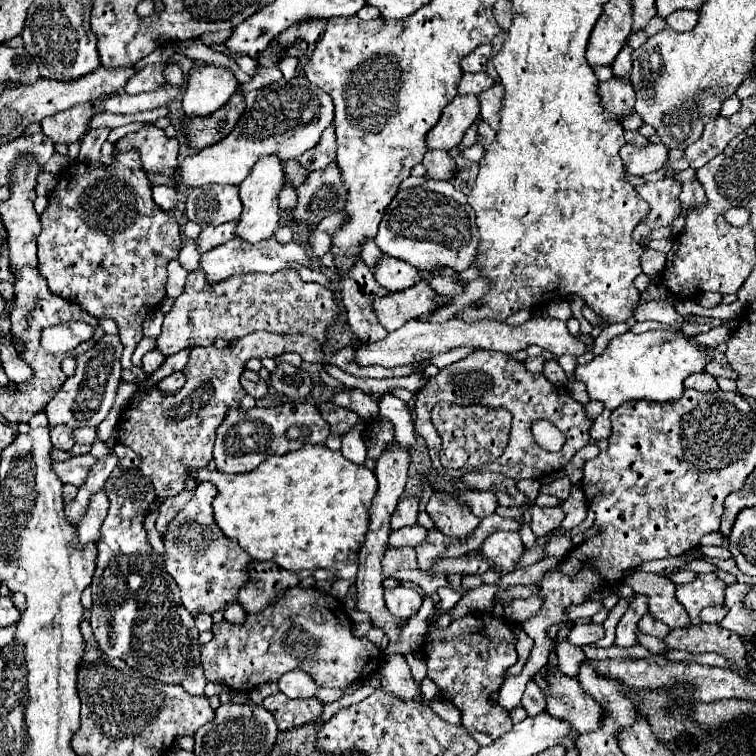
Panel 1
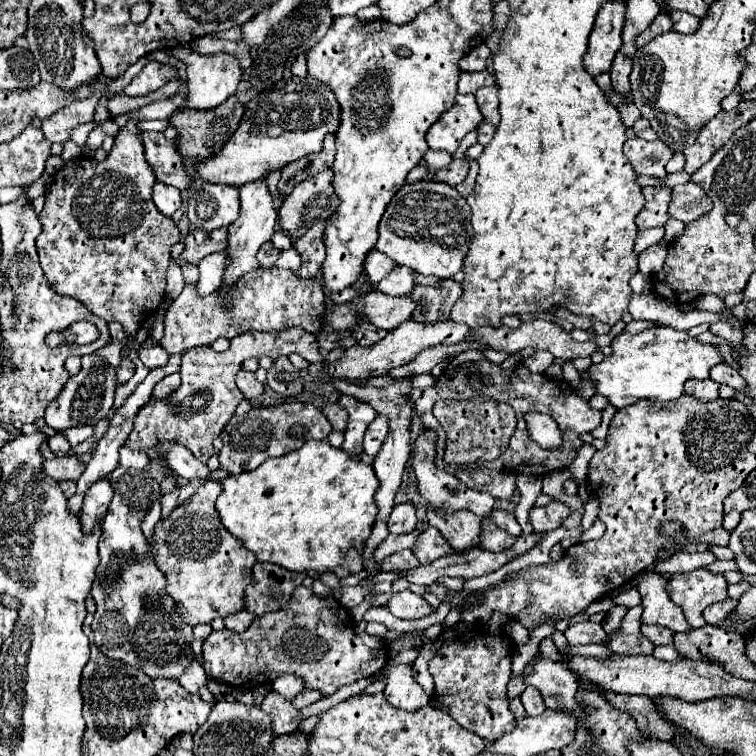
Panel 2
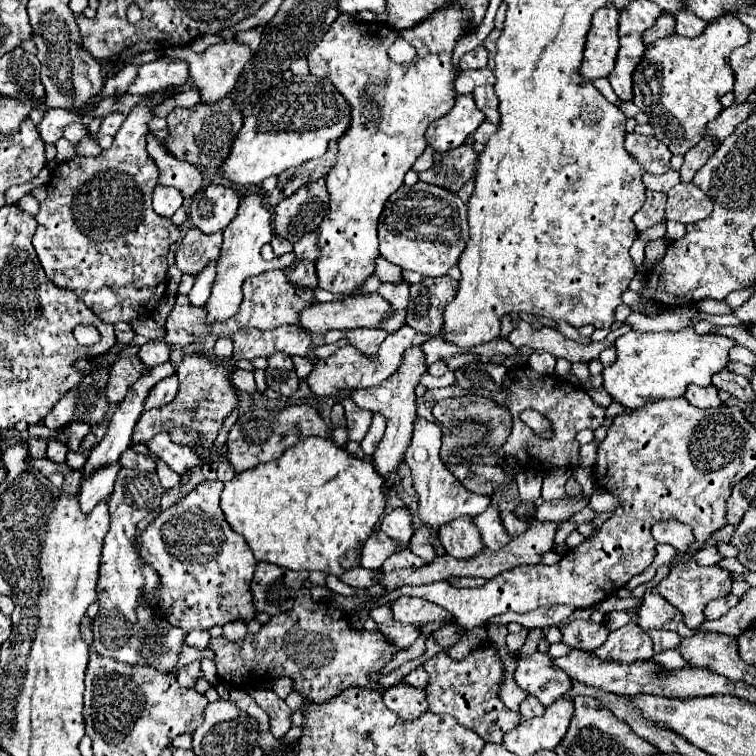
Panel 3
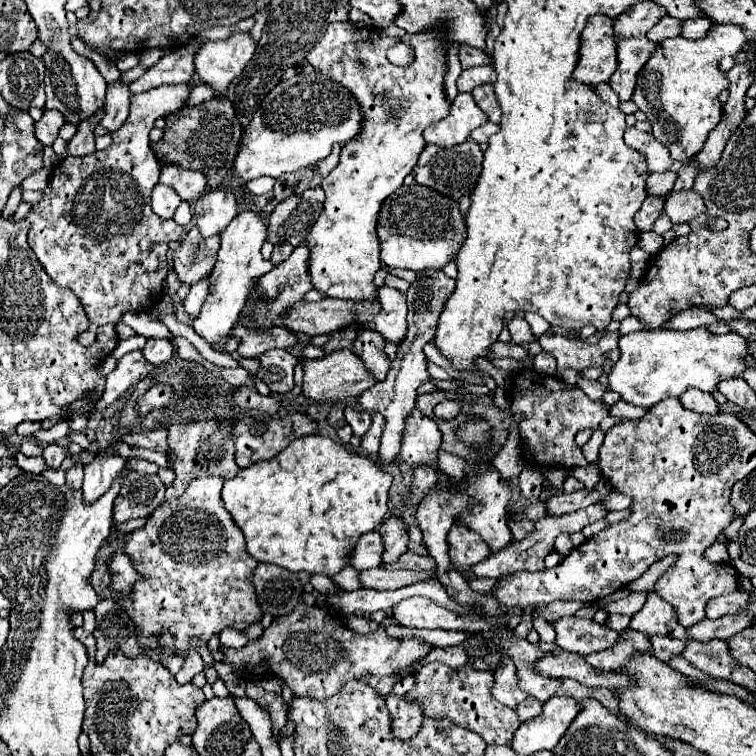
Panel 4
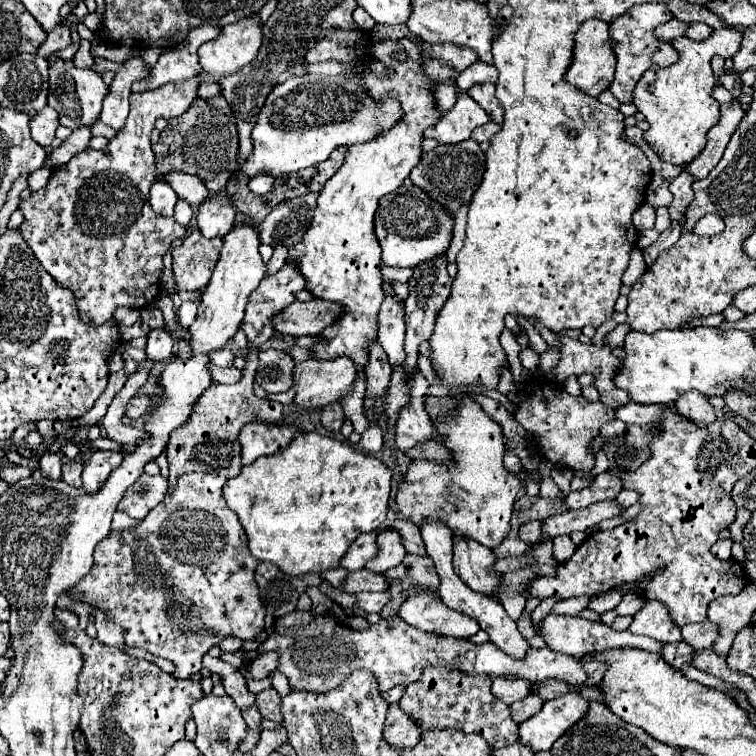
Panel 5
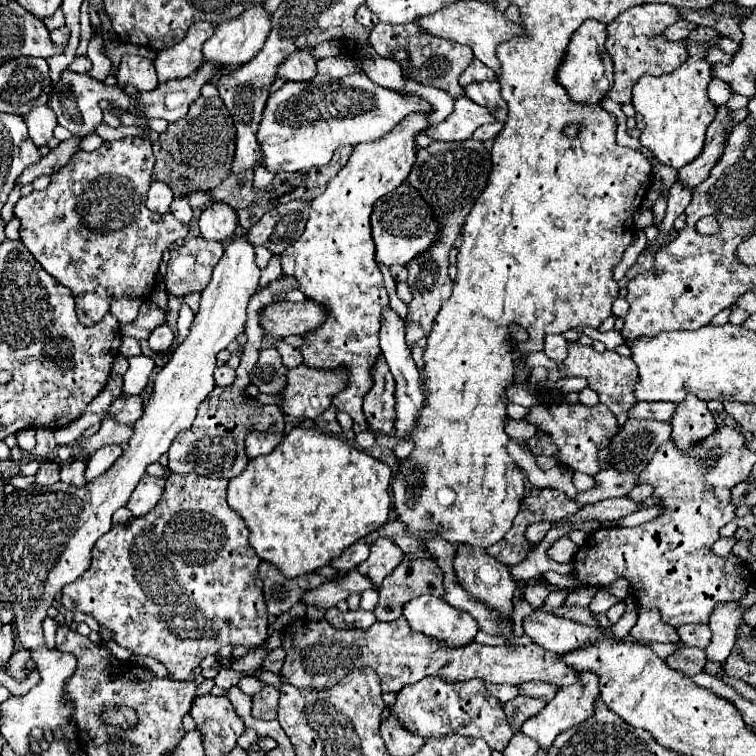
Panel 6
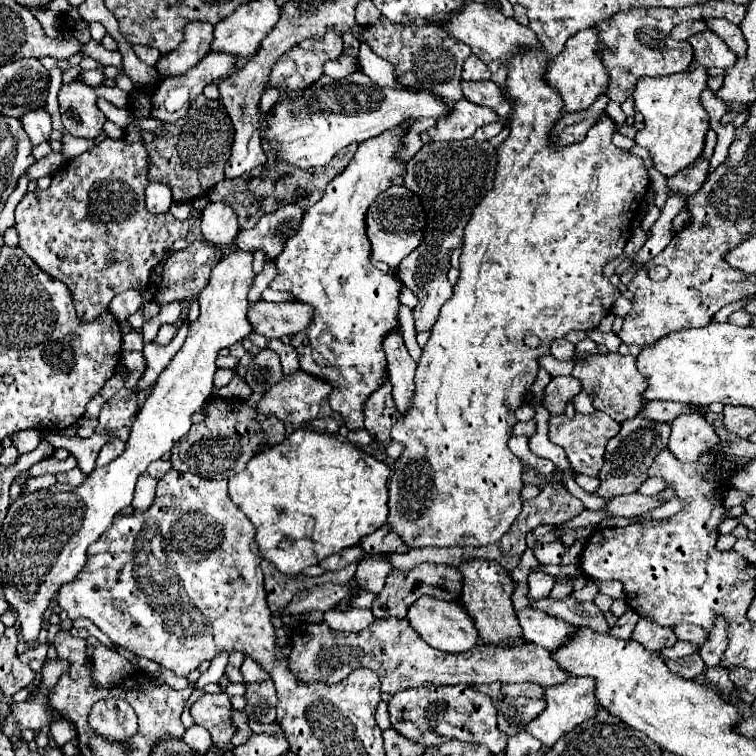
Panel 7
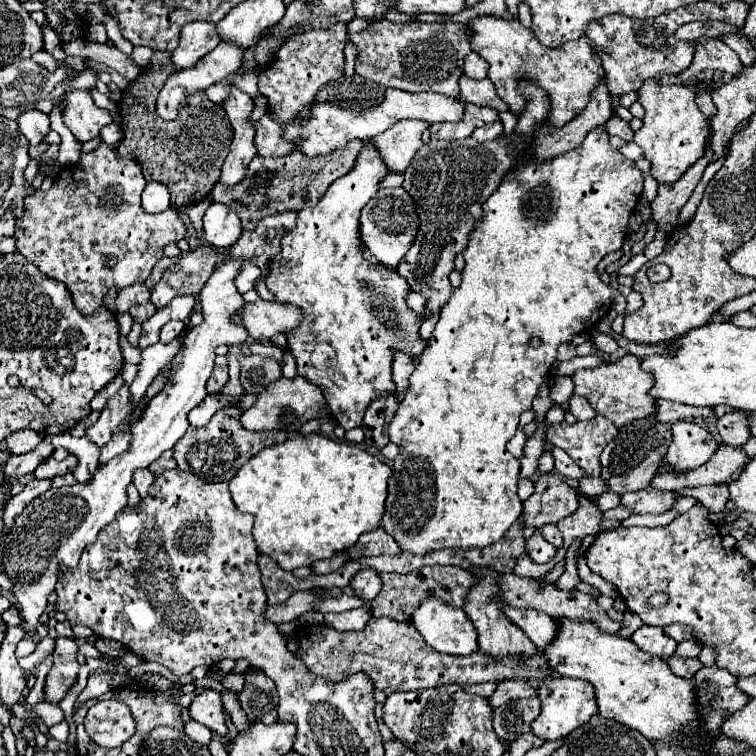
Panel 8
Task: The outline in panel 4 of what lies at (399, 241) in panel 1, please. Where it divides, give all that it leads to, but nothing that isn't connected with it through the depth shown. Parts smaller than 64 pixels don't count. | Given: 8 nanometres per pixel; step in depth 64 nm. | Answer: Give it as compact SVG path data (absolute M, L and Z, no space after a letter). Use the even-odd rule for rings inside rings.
M414 184L414 186L400 186L392 196L384 200L378 218L378 238L380 238L380 258L390 268L408 268L414 272L422 270L442 270L450 260L456 258L462 242L466 238L466 218L460 212L460 204L448 196L438 194L434 188Z

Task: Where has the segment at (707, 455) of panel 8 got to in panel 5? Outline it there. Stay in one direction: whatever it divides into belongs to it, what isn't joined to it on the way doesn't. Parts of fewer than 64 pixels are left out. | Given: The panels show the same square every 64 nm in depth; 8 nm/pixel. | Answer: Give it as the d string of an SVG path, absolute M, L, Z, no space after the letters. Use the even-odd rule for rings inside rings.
M696 390L682 394L676 400L676 410L680 410L680 414L684 414L686 418L692 418L700 424L712 424L716 420L716 414L714 414L714 408L712 408L708 396L698 394Z

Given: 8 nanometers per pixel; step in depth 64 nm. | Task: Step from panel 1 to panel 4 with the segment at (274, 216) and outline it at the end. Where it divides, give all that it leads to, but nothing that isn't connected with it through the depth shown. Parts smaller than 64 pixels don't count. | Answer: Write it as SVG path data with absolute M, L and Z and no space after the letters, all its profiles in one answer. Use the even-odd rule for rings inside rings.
M254 208L242 210L220 234L220 238L222 244L218 250L218 262L214 264L214 270L210 274L210 294L200 310L200 316L194 322L194 330L210 344L222 342L224 338L230 336L230 330L240 316L240 310L246 302L252 282L274 268L274 264L264 260L260 254L262 244L268 240L268 224L262 212Z

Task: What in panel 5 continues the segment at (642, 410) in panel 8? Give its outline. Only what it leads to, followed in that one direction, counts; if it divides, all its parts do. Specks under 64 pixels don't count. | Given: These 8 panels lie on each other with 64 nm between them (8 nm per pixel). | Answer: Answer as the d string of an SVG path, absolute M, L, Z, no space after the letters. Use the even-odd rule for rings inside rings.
M560 336L560 344L558 344L556 350L560 352L560 362L558 362L558 366L546 375L547 380L552 380L552 382L564 382L564 378L570 376L570 374L576 374L576 376L578 376L578 374L582 374L582 372L590 372L590 374L594 374L594 378L596 378L596 380L594 380L594 386L598 388L600 400L602 400L604 404L616 408L616 406L622 406L624 402L630 400L630 398L628 398L628 392L624 392L624 390L620 390L620 388L616 388L616 386L612 384L612 374L616 374L616 366L620 364L620 360L612 354L612 348L610 348L608 344L604 344L604 346L582 344L580 340L572 340L572 338Z

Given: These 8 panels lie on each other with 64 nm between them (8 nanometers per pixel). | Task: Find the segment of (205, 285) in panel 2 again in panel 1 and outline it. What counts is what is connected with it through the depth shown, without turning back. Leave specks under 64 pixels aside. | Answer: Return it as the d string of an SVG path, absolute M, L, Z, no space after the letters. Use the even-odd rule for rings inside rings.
M234 236L228 242L208 250L202 254L200 258L200 266L206 272L206 278L210 282L220 282L226 280L230 276L242 276L242 274L250 274L250 272L262 272L262 274L274 274L286 268L292 268L292 264L300 264L300 266L310 266L312 258L310 258L310 250L302 240L290 240L286 244L280 244L274 236L260 240L256 244L244 242L242 238Z

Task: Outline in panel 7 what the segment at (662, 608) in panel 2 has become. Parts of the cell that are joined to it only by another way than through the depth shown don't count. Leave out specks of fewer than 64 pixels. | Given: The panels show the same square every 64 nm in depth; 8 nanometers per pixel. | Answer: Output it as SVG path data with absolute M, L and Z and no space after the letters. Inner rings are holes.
M640 618L640 622L636 624L634 632L632 632L632 640L640 642L644 648L658 652L664 646L672 646L676 642L676 636L672 632L672 628L664 628L656 622L652 622L650 618Z

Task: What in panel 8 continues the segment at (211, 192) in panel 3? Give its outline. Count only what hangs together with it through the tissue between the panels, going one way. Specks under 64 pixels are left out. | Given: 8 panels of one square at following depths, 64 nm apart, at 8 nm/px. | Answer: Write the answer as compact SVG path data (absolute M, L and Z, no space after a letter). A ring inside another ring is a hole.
M212 202L204 214L204 240L216 248L230 248L242 234L240 220L226 204Z

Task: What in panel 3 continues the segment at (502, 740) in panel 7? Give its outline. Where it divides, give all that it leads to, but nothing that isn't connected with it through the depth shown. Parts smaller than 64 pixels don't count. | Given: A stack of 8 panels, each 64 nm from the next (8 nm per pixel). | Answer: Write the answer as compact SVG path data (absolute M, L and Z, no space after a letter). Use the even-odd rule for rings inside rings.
M494 644L470 650L470 654L466 654L462 660L452 660L448 652L438 652L424 664L424 668L430 674L426 686L428 710L454 716L458 724L474 730L484 742L494 744L500 744L504 734L520 724L520 716L508 710L498 694L504 682L504 662L500 660L498 648Z

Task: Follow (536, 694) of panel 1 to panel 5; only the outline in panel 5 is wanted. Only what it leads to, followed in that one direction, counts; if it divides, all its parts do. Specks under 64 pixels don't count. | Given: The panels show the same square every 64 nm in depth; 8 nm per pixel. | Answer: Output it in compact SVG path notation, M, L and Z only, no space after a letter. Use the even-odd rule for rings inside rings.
M528 694L524 700L520 700L520 702L516 702L516 704L510 706L512 718L514 718L518 724L522 724L524 720L532 718L534 714L538 714L538 712L542 710L542 704L544 704L544 700L542 700L540 696Z

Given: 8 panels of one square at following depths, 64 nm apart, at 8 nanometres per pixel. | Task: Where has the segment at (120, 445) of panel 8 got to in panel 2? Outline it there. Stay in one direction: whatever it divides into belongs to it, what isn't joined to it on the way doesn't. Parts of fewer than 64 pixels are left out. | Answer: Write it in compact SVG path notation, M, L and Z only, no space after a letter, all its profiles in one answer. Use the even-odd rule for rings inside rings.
M108 478L104 482L96 482L96 486L88 488L88 494L84 498L84 510L80 514L84 534L90 534L102 522L102 518L108 512L110 500L112 500L112 488L110 488Z

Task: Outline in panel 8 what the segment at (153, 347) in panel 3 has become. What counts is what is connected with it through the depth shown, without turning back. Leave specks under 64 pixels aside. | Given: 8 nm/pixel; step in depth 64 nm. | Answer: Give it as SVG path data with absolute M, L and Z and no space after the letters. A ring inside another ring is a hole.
M168 322L168 324L164 324L162 332L160 332L160 342L164 342L164 344L172 342L182 330L184 330L184 322Z

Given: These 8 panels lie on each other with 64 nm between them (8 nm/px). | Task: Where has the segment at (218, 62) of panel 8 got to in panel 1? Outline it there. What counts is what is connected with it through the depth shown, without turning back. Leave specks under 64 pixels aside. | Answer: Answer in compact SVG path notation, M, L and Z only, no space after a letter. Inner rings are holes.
M116 154L116 164L94 168L84 162L72 162L60 176L48 196L48 208L42 212L42 232L38 236L38 272L48 280L48 288L74 304L80 304L94 318L112 318L118 324L124 342L122 370L132 368L132 354L142 340L142 322L154 306L166 296L166 266L178 256L180 226L172 214L160 210L152 200L152 186L136 154Z

